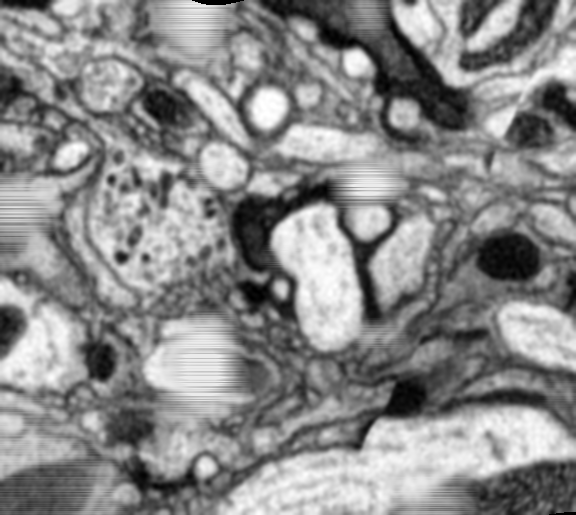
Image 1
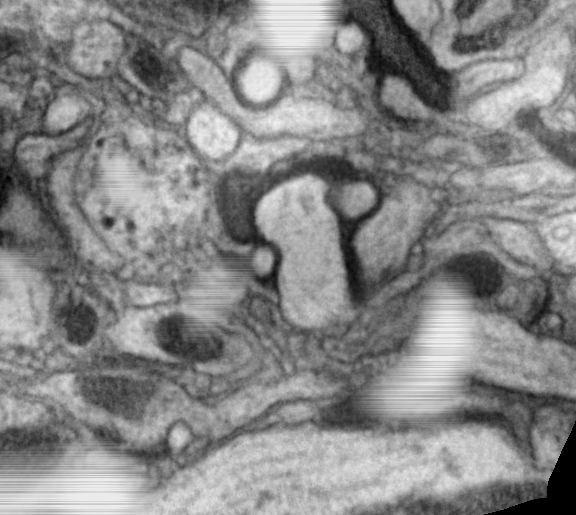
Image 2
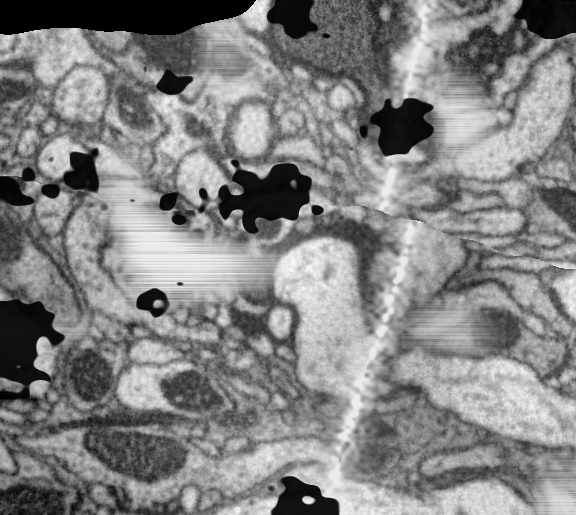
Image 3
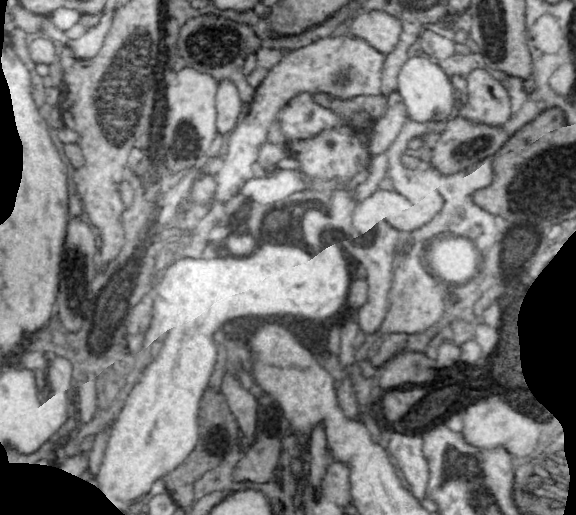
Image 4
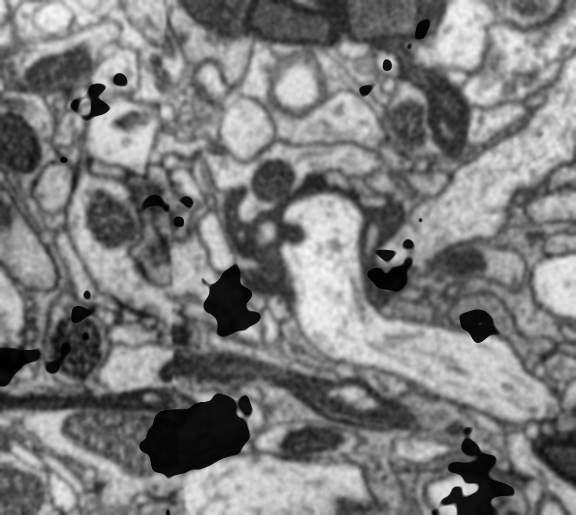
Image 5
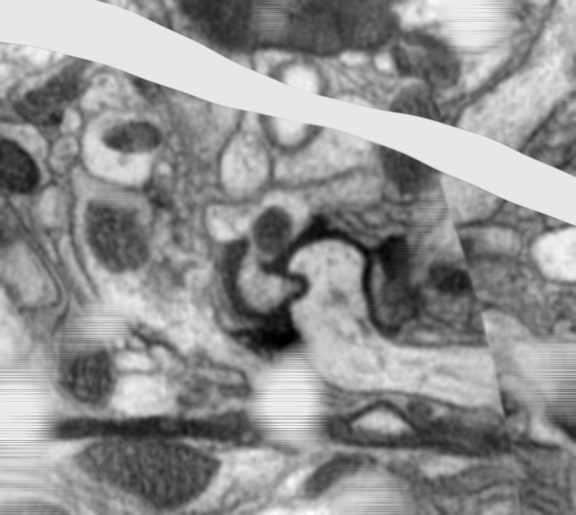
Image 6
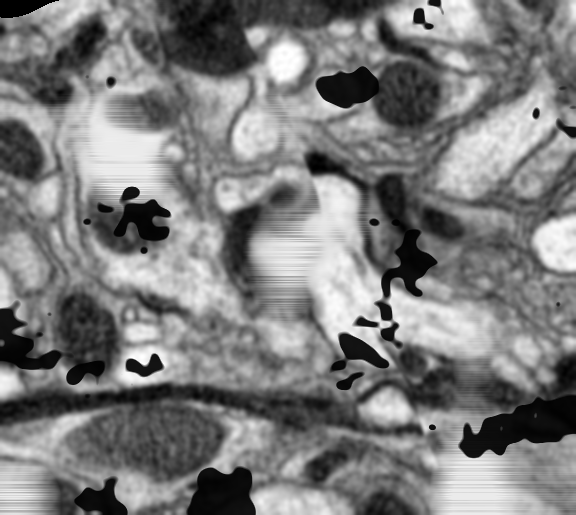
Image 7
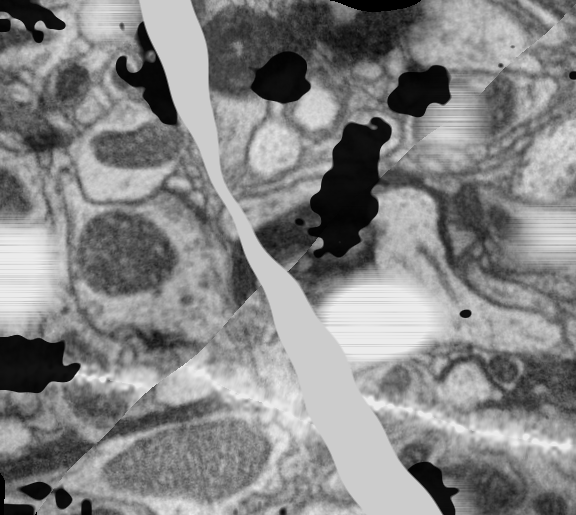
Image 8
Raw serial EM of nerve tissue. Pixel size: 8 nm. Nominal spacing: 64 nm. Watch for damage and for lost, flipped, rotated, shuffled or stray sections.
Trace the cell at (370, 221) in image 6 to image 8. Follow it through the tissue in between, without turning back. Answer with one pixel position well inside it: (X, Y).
(434, 167)

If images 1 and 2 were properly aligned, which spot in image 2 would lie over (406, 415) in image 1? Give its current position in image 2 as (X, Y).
(364, 426)

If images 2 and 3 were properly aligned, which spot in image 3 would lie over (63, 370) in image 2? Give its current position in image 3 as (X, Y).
(77, 425)

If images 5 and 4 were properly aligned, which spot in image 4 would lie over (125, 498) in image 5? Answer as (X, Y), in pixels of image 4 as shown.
(63, 79)

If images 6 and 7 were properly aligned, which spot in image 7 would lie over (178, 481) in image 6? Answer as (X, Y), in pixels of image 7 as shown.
(190, 447)

